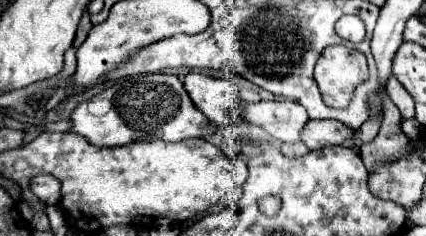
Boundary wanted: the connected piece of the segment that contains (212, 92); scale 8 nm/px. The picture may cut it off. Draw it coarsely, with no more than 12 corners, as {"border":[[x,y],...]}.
{"border":[[187,73],[183,85],[217,127],[233,123],[239,99],[229,79]]}

